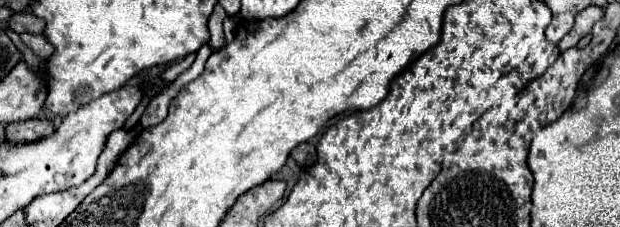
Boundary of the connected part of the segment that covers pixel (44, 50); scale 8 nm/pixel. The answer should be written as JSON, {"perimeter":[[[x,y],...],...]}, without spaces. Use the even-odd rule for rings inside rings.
{"perimeter":[[[25,33],[25,35],[21,35],[21,39],[23,39],[23,43],[25,43],[27,47],[31,47],[31,49],[35,51],[35,55],[39,55],[41,59],[49,59],[49,57],[55,53],[55,47],[53,47],[43,35],[29,35],[29,33]]]}

